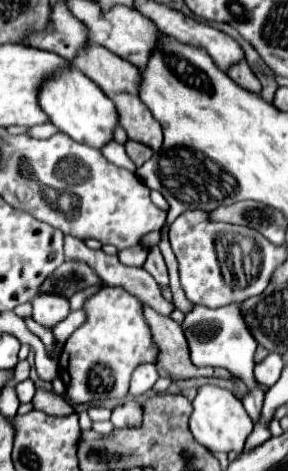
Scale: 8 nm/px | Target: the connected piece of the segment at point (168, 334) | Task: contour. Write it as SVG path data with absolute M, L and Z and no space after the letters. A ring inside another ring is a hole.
M142 304L142 308L144 308L144 320L150 326L152 338L158 346L156 368L160 376L170 376L172 380L186 380L186 378L198 378L198 376L232 378L230 372L222 368L196 368L190 362L186 338L180 324L168 316L158 314L146 304Z

